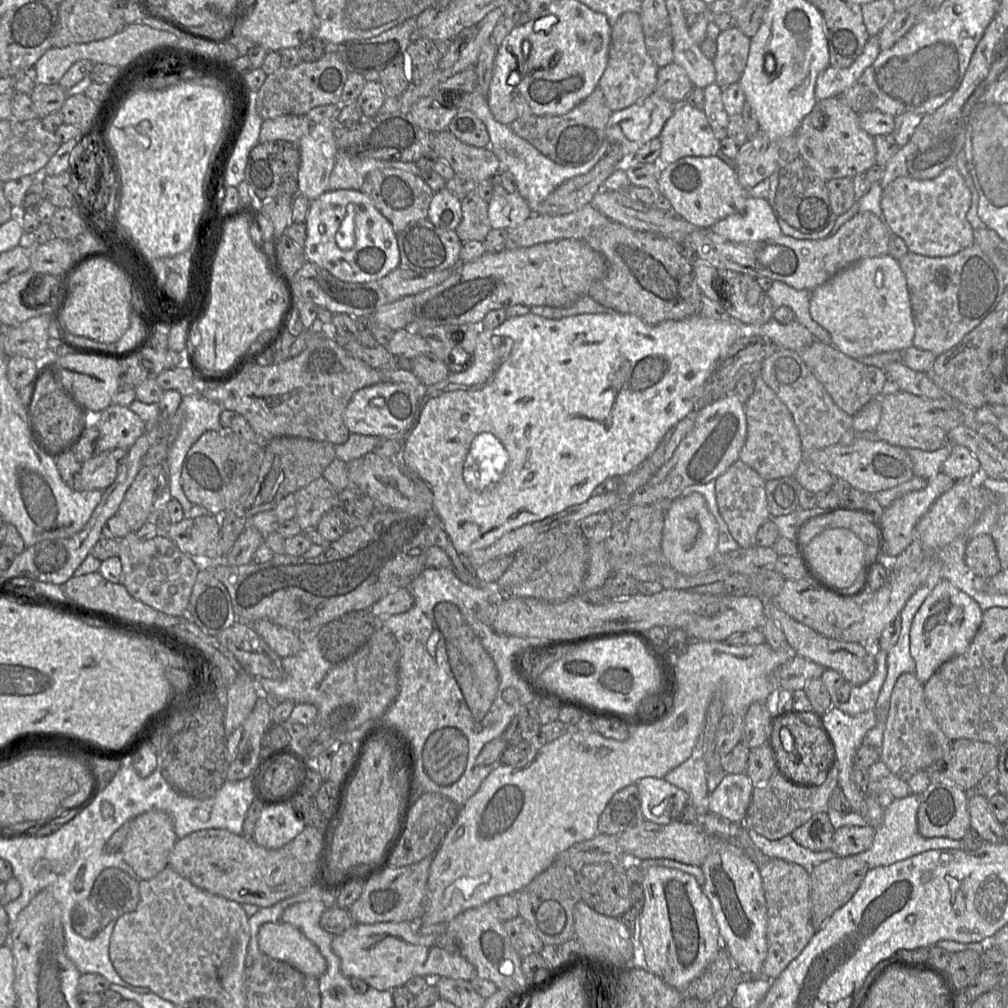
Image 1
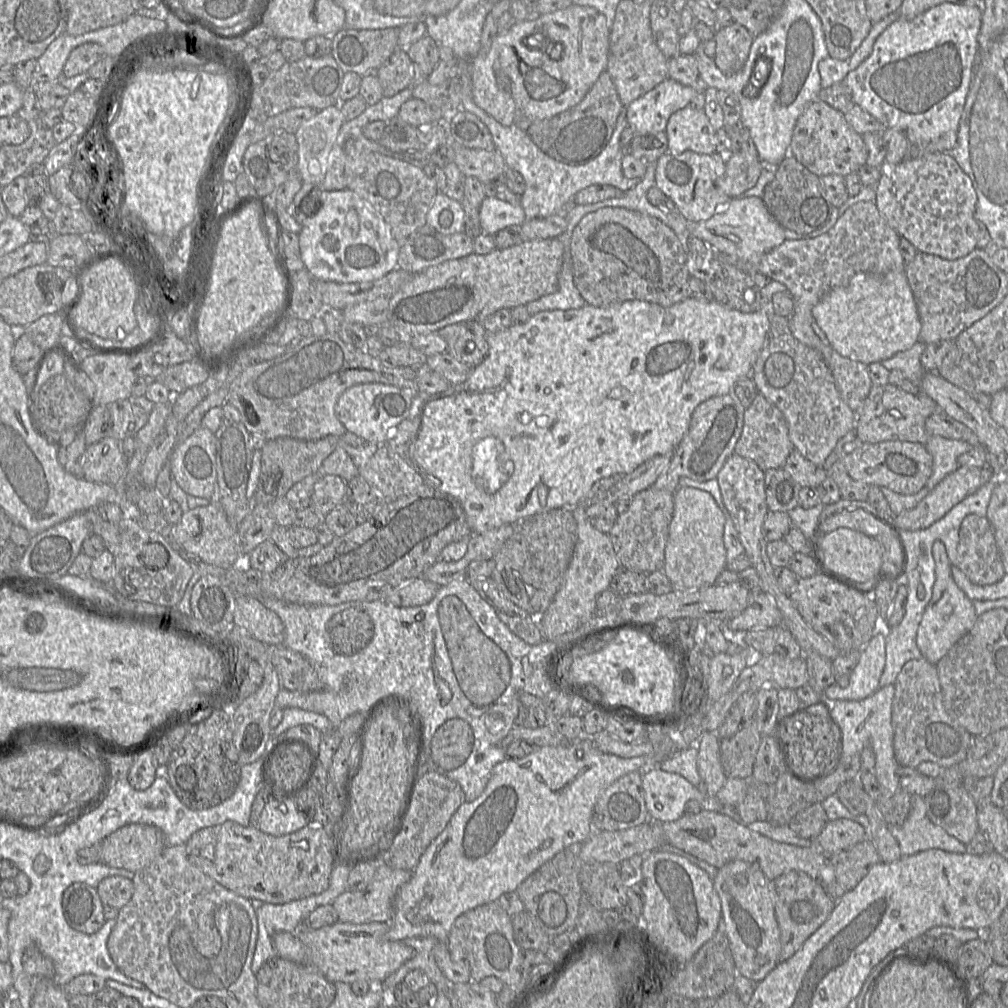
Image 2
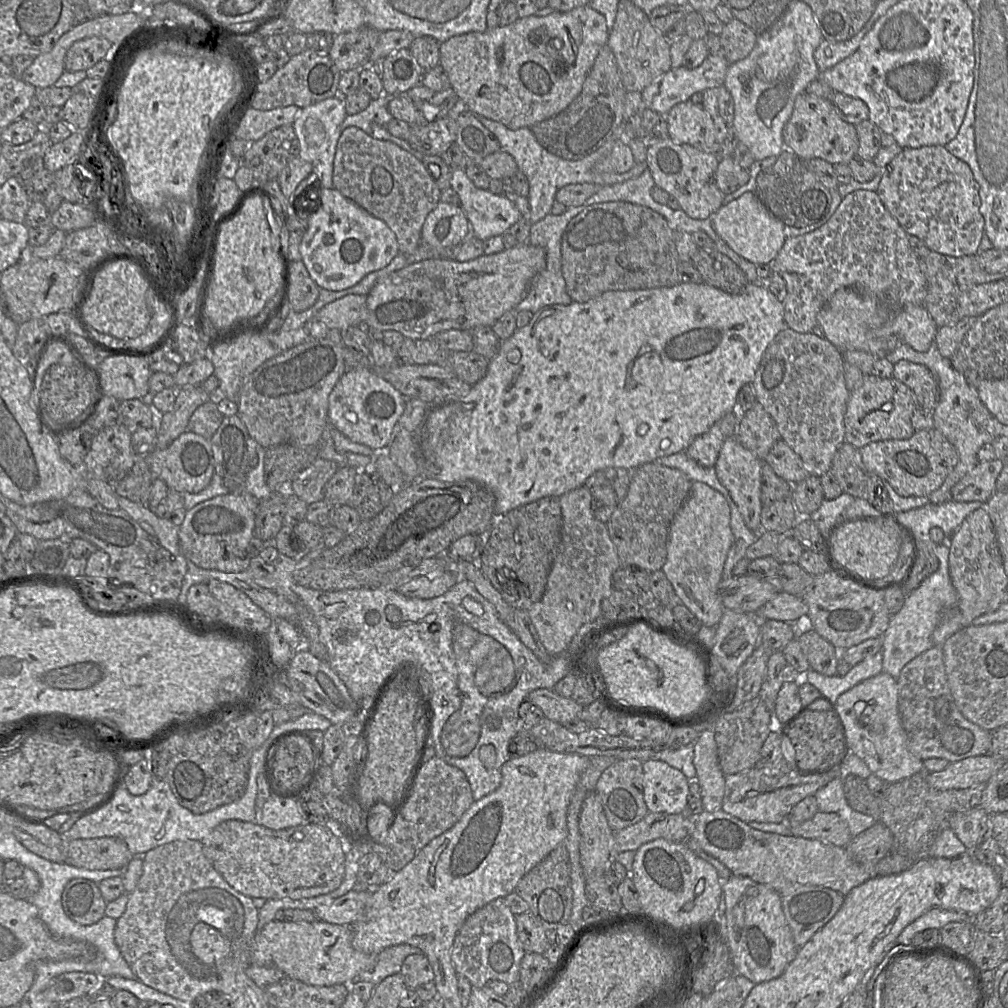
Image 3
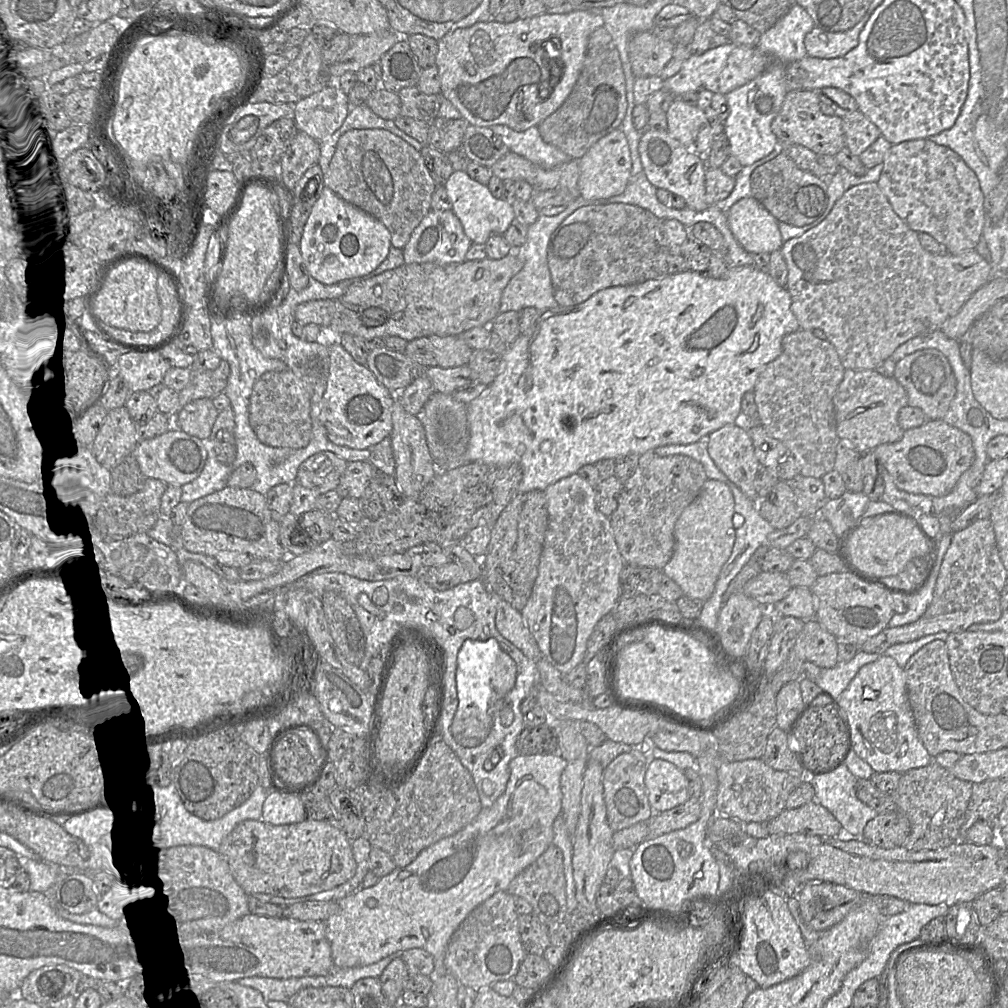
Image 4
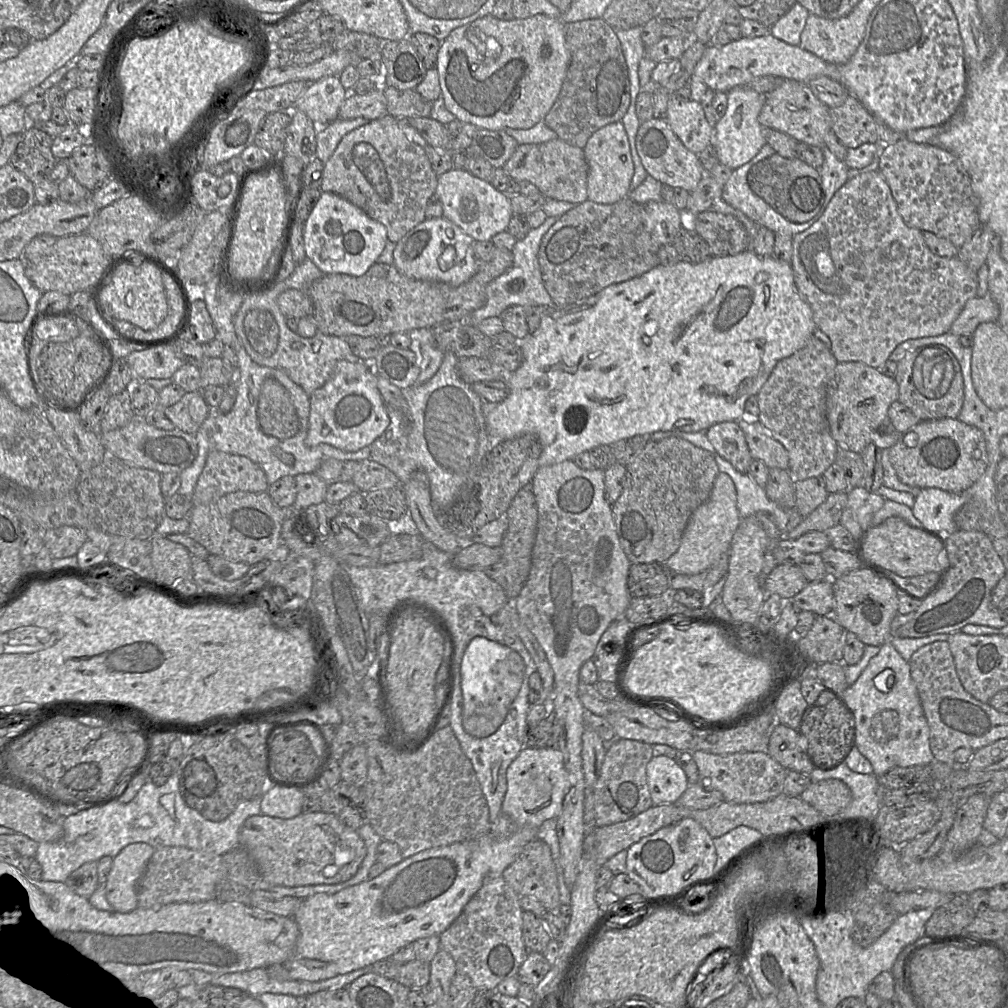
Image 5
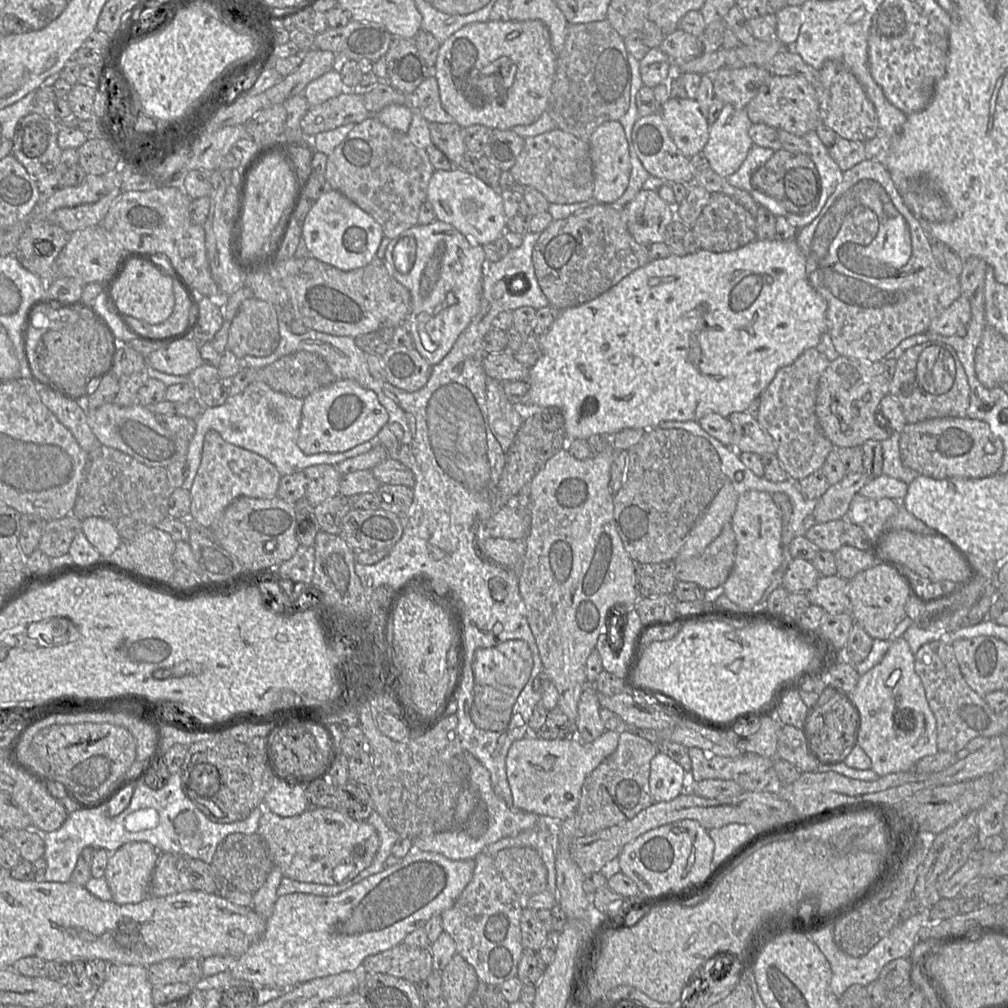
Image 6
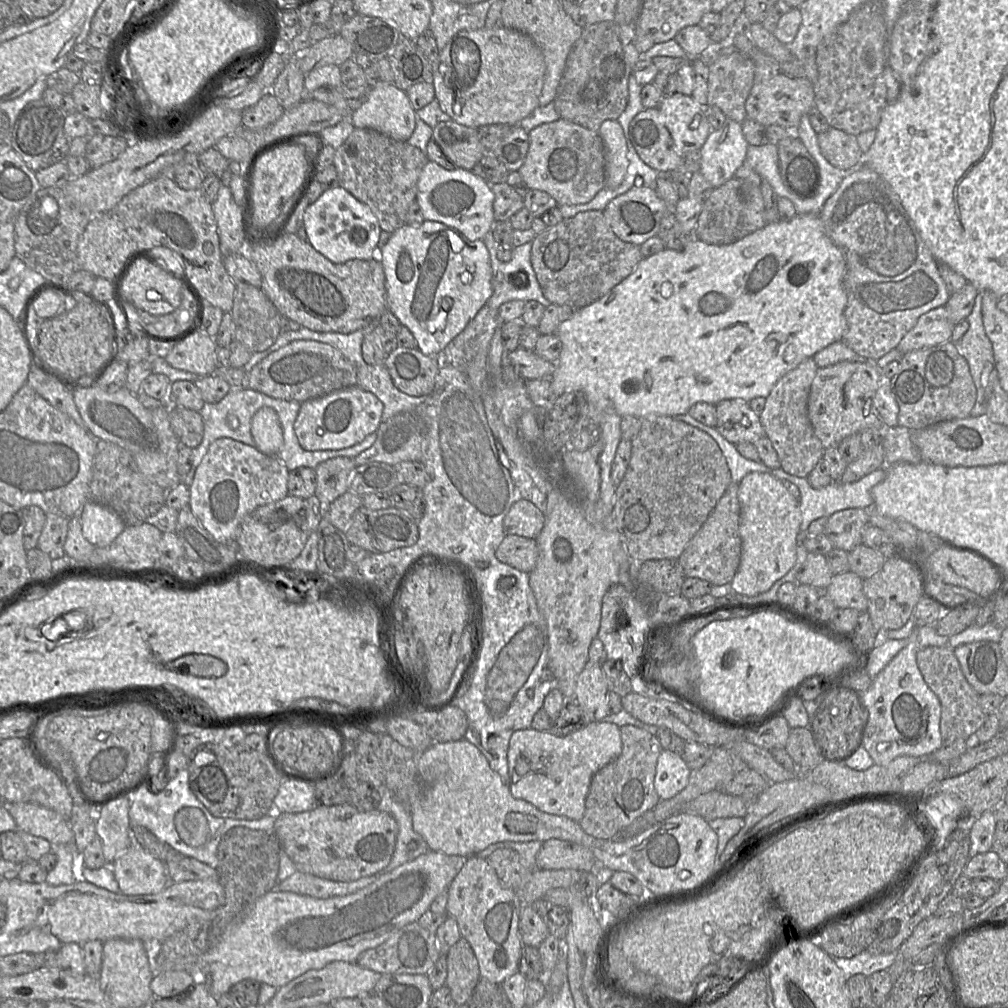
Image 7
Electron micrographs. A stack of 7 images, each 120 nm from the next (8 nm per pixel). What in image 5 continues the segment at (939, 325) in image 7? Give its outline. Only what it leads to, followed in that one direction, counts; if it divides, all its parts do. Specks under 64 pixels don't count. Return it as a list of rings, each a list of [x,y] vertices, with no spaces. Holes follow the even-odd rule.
[[[989,295],[982,298],[971,298],[965,303],[949,332],[957,337],[972,335],[978,325],[985,322],[996,322],[999,314],[998,304]]]

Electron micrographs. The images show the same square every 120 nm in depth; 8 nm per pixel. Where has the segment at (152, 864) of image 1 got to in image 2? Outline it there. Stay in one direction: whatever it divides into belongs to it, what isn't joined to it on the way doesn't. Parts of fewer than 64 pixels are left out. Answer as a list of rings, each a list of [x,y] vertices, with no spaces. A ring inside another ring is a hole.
[[[131,823],[102,840],[99,862],[135,873],[153,862],[166,846],[164,834],[158,827]]]

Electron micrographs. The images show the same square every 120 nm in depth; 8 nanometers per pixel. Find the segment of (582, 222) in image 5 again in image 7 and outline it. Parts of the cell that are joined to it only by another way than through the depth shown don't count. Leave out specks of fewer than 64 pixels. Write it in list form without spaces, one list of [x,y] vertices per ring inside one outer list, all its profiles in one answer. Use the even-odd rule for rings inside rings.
[[[589,210],[563,218],[535,235],[531,247],[531,264],[544,296],[553,304],[573,310],[590,305],[629,276],[643,259],[638,245],[624,242],[612,231],[602,211]]]

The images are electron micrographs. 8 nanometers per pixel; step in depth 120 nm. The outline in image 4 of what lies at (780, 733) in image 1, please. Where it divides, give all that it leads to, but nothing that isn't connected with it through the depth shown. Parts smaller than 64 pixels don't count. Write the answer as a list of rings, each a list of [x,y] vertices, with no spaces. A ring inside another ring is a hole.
[[[836,702],[826,706],[806,706],[798,724],[789,734],[791,750],[798,754],[805,774],[829,772],[839,766],[850,739],[850,731]]]

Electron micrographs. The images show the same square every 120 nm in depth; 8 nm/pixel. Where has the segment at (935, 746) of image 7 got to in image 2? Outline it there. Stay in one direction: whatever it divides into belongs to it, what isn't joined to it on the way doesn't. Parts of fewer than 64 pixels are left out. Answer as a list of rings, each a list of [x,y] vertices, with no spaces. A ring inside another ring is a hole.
[[[891,684],[879,688],[863,700],[837,700],[829,703],[829,716],[838,725],[842,734],[842,752],[836,766],[840,760],[860,754],[866,746],[870,746],[875,754],[874,774],[881,789],[882,799],[889,799],[901,789],[897,775],[900,766],[894,754],[894,732],[891,721],[894,692],[894,684]]]

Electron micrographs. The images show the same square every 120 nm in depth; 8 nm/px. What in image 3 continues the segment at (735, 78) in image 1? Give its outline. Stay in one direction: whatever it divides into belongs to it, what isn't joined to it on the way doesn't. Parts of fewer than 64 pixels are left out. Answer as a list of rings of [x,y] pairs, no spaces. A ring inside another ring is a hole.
[[[734,18],[720,33],[720,54],[729,64],[742,60],[754,48],[757,36],[751,28]]]

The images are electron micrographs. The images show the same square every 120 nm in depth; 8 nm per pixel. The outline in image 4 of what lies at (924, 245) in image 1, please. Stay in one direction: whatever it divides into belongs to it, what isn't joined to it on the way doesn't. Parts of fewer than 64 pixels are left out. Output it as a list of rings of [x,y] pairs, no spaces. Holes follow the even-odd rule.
[[[928,138],[892,145],[885,153],[883,169],[877,182],[895,213],[916,232],[926,232],[941,243],[946,252],[958,254],[974,250],[985,225],[984,199],[976,174],[952,149]]]

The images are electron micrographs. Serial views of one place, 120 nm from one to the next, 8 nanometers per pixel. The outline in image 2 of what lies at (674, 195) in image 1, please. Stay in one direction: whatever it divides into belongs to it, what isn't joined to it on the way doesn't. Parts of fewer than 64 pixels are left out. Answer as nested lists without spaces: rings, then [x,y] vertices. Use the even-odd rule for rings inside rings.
[[[690,150],[673,155],[668,151],[656,161],[655,185],[677,205],[680,214],[688,221],[705,221],[724,208],[731,198],[723,192],[726,171],[724,156],[719,153],[699,154]]]

